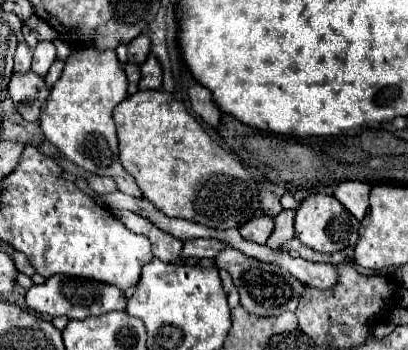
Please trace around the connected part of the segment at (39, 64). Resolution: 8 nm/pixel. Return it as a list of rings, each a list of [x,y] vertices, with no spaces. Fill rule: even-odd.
[[[39,42],[35,52],[33,52],[33,66],[31,66],[31,70],[37,76],[43,78],[53,62],[55,62],[55,46],[53,46],[53,42]]]

